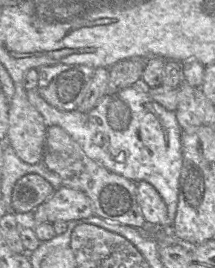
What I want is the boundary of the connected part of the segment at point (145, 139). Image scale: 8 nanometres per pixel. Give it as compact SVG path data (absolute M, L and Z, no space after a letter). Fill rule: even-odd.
M140 80L139 85L127 87L114 94L106 94L89 112L79 110L60 111L51 106L38 94L37 90L27 91L29 102L42 115L47 127L58 126L65 130L83 149L85 154L108 171L121 175L135 183L145 181L151 184L160 194L167 206L167 214L172 226L178 203L179 180L183 164L181 136L182 129L175 112L168 111L154 101Z

